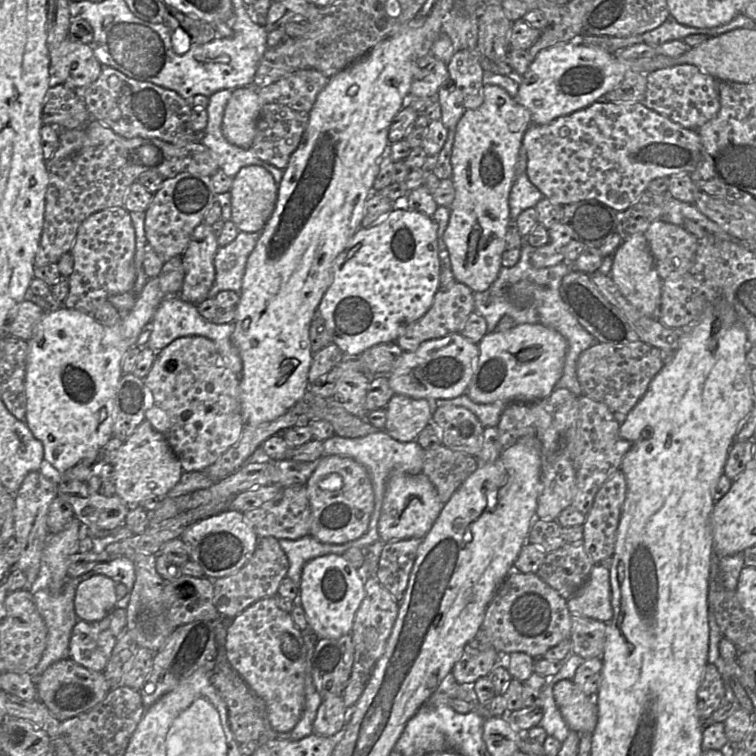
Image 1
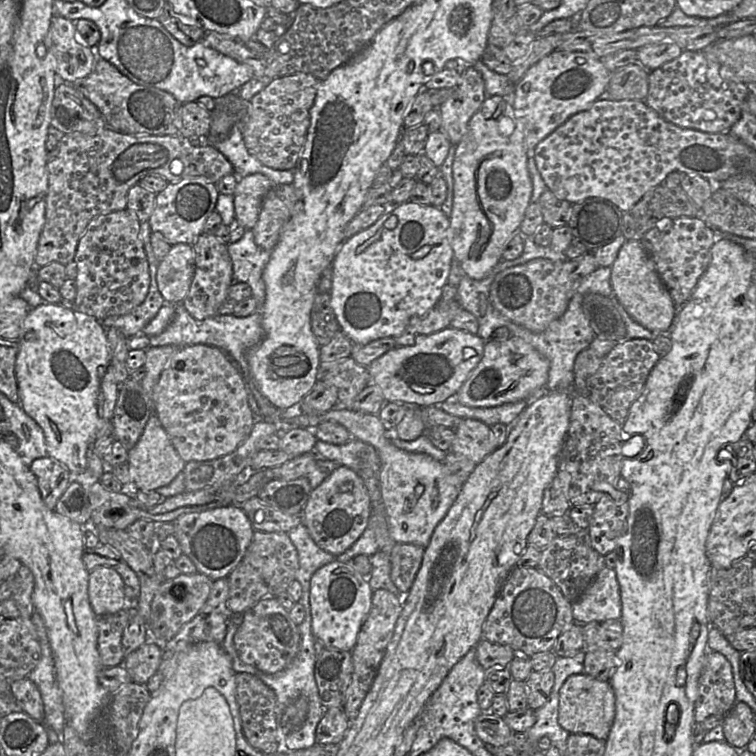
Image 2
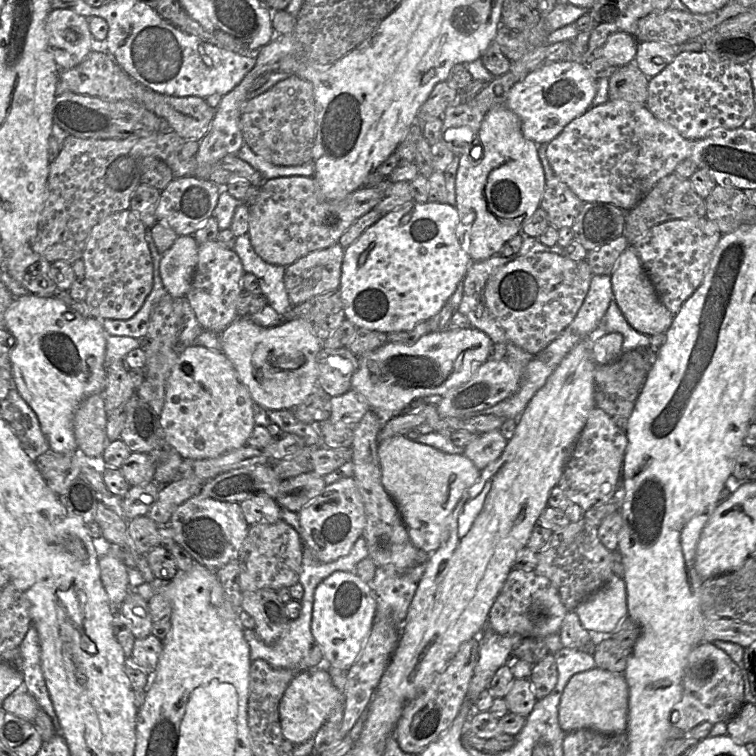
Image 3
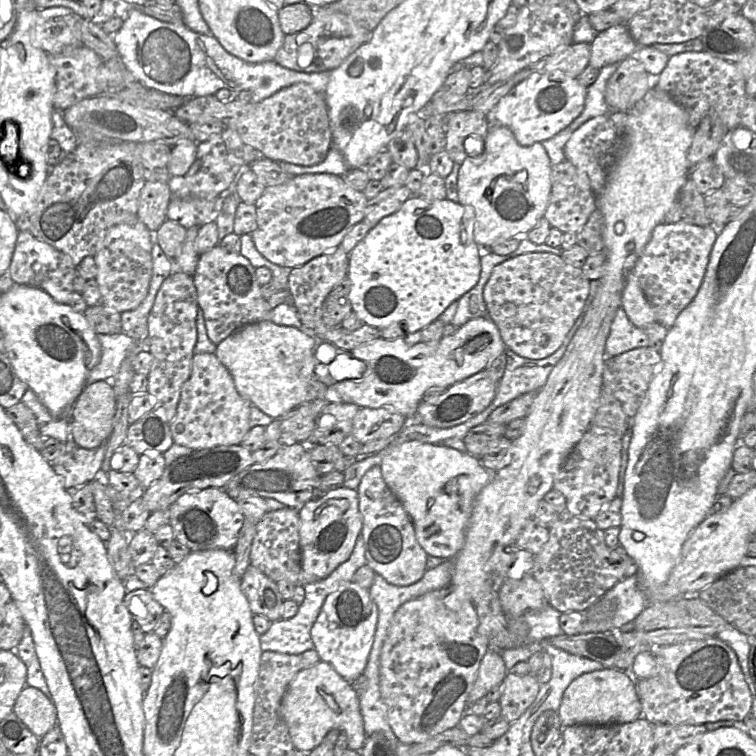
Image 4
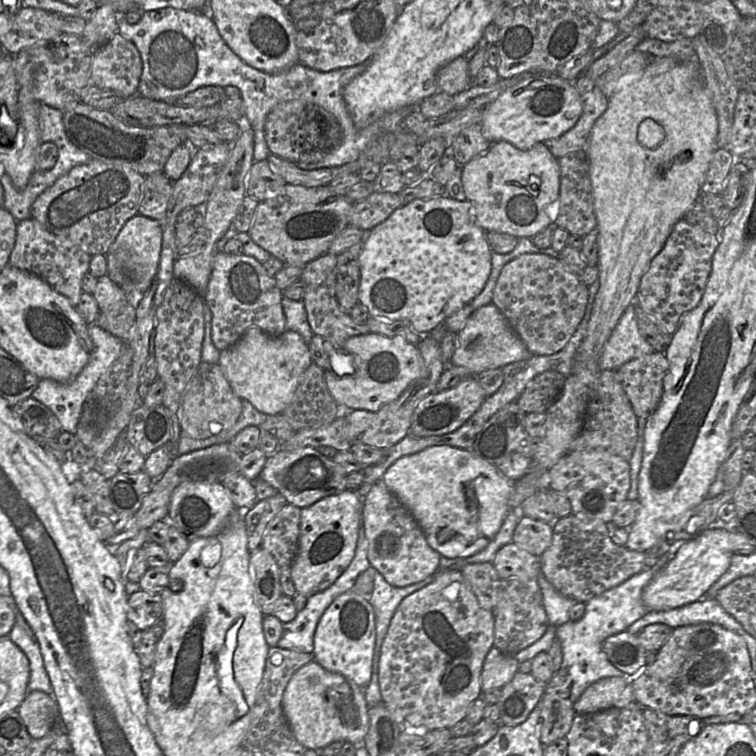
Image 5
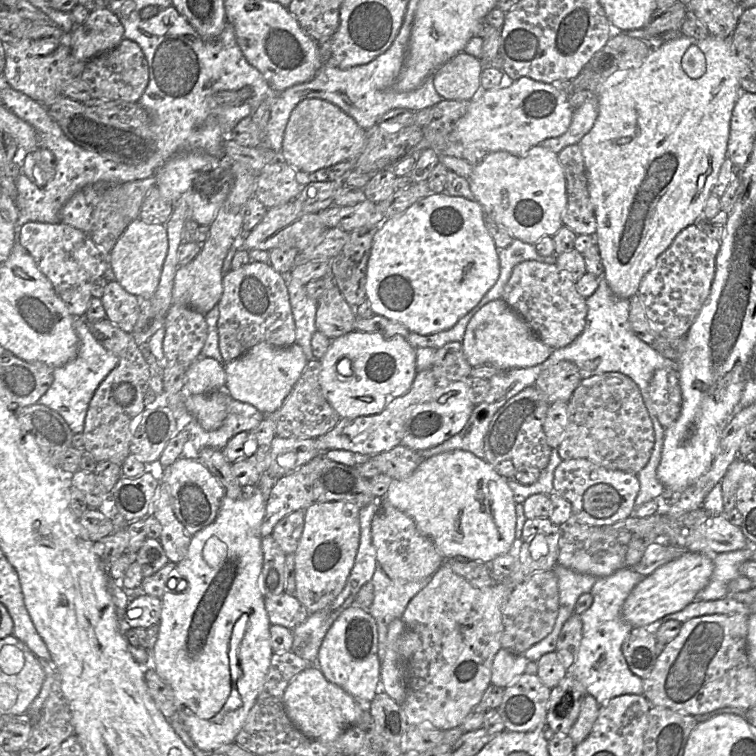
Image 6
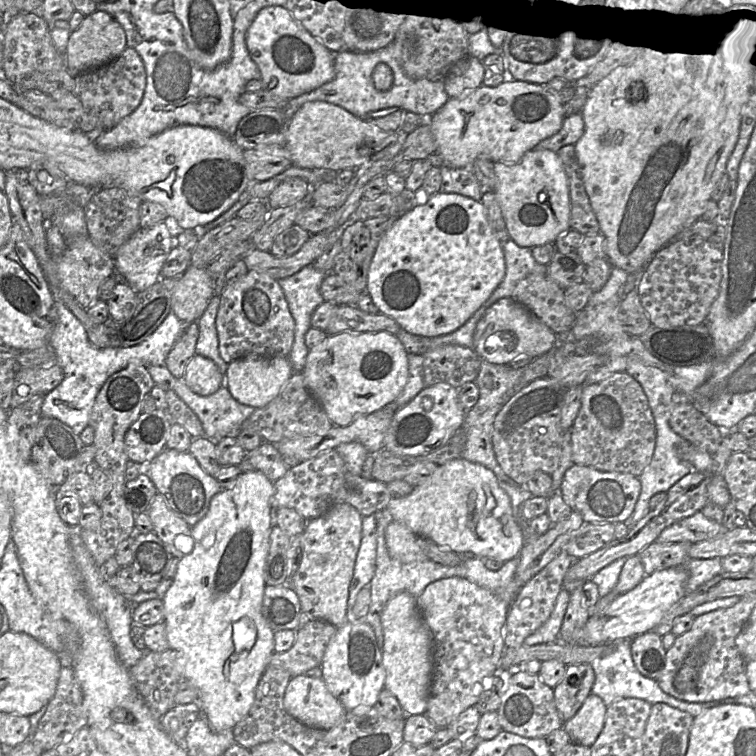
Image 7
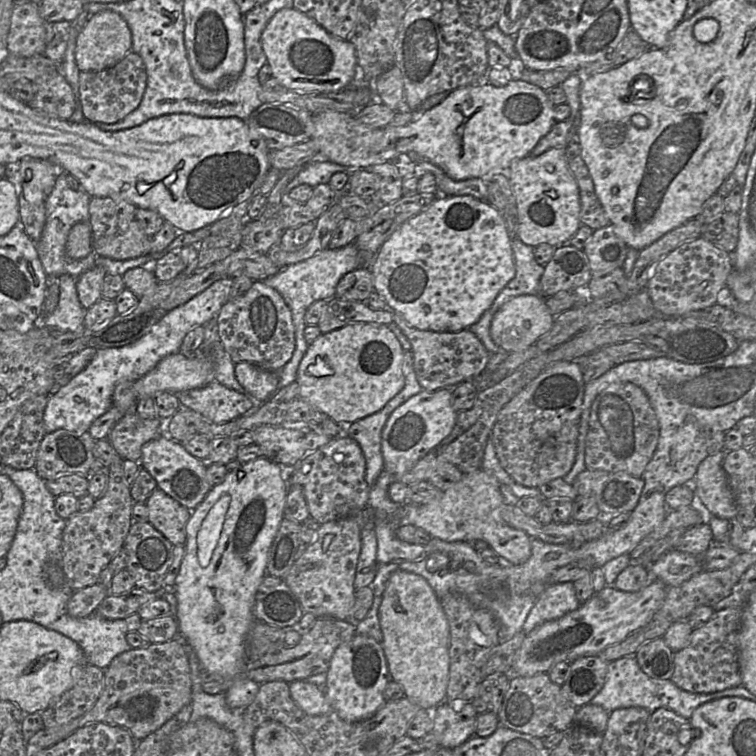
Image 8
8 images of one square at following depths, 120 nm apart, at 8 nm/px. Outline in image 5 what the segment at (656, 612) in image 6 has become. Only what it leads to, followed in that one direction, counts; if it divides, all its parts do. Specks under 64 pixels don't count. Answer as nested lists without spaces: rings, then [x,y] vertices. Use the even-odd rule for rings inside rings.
[[[709,527],[679,545],[671,560],[655,575],[642,591],[648,611],[663,611],[685,606],[705,597],[708,589],[728,570],[734,555],[730,531]]]

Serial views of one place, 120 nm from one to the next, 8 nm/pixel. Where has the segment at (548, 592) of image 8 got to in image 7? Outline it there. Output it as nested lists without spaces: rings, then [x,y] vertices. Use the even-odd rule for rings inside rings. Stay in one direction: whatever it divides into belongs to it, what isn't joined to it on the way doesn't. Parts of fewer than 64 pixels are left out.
[[[562,588],[558,594],[554,609],[549,619],[536,632],[524,640],[524,645],[533,646],[556,642],[559,638],[560,629],[569,600],[570,592],[567,589]]]

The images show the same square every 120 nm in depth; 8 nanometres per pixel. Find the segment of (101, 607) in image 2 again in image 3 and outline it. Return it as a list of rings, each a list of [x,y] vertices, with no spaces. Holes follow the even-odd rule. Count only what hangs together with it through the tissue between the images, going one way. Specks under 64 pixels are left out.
[[[110,554],[100,556],[98,564],[101,582],[110,603],[121,604],[129,591],[127,567]]]

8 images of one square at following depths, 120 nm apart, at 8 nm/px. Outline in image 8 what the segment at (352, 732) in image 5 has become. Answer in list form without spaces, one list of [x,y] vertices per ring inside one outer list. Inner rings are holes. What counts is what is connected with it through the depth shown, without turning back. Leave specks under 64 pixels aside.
[[[306,680],[289,683],[289,691],[296,705],[309,715],[325,715],[333,711],[324,690]]]

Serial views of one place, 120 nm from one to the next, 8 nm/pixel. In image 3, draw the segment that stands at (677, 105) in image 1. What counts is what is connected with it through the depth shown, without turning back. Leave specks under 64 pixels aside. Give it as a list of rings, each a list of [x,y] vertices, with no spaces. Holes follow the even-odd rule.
[[[704,50],[680,52],[659,74],[649,79],[646,106],[656,118],[675,127],[688,140],[704,138],[717,128],[742,127],[755,110],[748,66]]]

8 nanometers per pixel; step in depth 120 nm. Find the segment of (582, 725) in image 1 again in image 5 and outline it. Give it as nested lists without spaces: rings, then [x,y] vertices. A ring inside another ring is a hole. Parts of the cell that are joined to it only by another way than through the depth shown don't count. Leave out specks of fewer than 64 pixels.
[[[607,677],[588,686],[574,702],[576,714],[590,714],[637,703],[628,677]]]

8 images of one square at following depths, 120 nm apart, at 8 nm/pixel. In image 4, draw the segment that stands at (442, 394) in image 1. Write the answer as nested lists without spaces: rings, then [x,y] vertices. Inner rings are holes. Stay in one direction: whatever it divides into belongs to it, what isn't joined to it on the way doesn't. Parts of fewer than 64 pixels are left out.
[[[488,317],[468,321],[459,327],[454,334],[443,337],[437,344],[419,342],[415,345],[408,345],[403,338],[386,340],[379,337],[348,351],[353,358],[352,362],[359,366],[360,376],[355,379],[338,381],[328,388],[334,391],[343,402],[355,404],[360,408],[393,410],[403,415],[407,419],[407,423],[414,422],[417,407],[428,389],[432,387],[449,388],[485,370],[493,359],[505,354],[506,349],[499,329]]]

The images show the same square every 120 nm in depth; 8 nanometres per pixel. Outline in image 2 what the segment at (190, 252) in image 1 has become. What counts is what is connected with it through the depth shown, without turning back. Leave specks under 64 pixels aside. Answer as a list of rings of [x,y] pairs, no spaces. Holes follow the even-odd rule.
[[[202,233],[192,244],[195,252],[195,272],[188,294],[182,304],[192,317],[197,320],[220,315],[218,309],[228,298],[228,289],[233,281],[233,265],[227,244],[215,234]]]

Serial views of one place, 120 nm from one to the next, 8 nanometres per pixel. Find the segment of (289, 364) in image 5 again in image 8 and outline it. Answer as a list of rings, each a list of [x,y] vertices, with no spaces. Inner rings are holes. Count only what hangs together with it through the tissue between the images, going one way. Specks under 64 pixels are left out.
[[[250,362],[236,363],[234,371],[245,394],[258,402],[267,401],[279,389],[278,371],[269,371]]]

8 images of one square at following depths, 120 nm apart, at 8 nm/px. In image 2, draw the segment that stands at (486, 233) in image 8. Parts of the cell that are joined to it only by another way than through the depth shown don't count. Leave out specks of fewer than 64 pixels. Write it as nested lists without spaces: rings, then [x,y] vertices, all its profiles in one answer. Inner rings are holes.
[[[406,202],[398,205],[392,212],[384,213],[372,226],[345,240],[339,247],[332,261],[332,287],[330,290],[330,304],[343,331],[353,344],[366,345],[374,340],[387,337],[398,337],[402,335],[408,326],[411,317],[424,317],[439,302],[442,290],[448,283],[451,262],[454,257],[453,250],[447,238],[447,229],[450,218],[446,216],[439,207],[420,205],[413,202]]]

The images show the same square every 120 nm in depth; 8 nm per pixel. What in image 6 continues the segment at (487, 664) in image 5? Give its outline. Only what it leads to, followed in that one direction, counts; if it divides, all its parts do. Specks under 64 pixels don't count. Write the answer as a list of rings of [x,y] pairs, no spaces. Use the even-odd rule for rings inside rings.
[[[501,648],[492,662],[491,684],[505,688],[525,673],[530,661],[522,654],[515,654]]]

